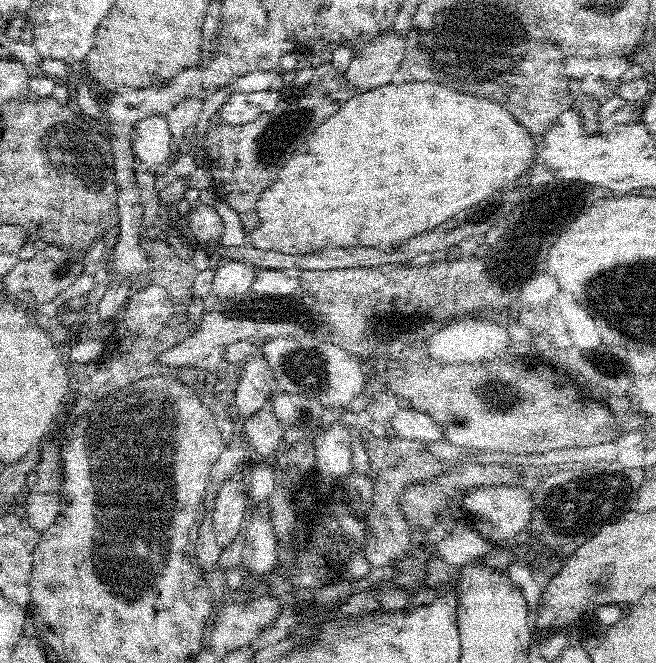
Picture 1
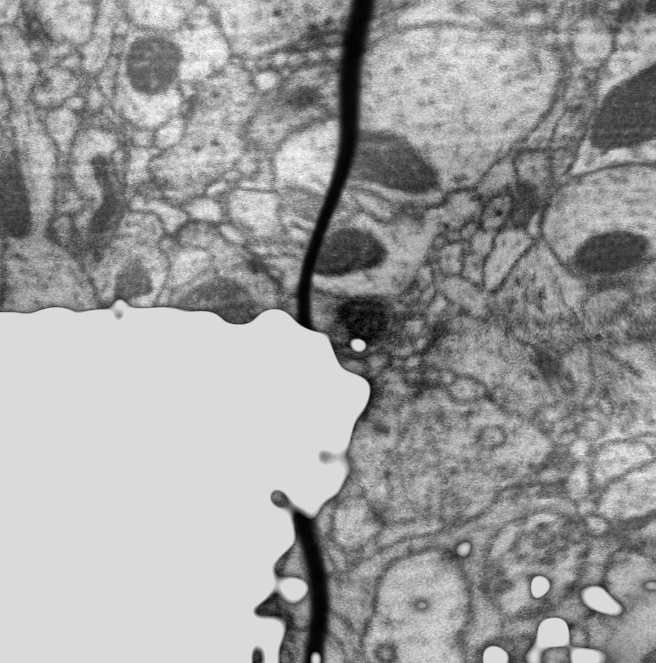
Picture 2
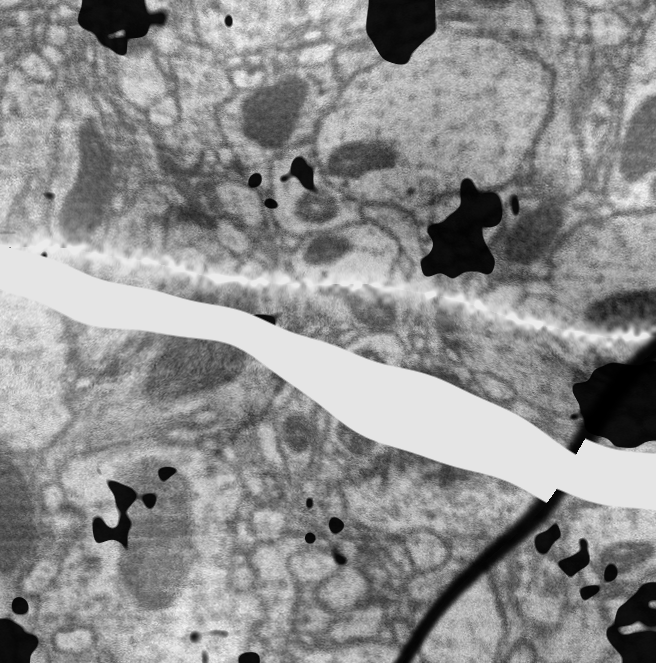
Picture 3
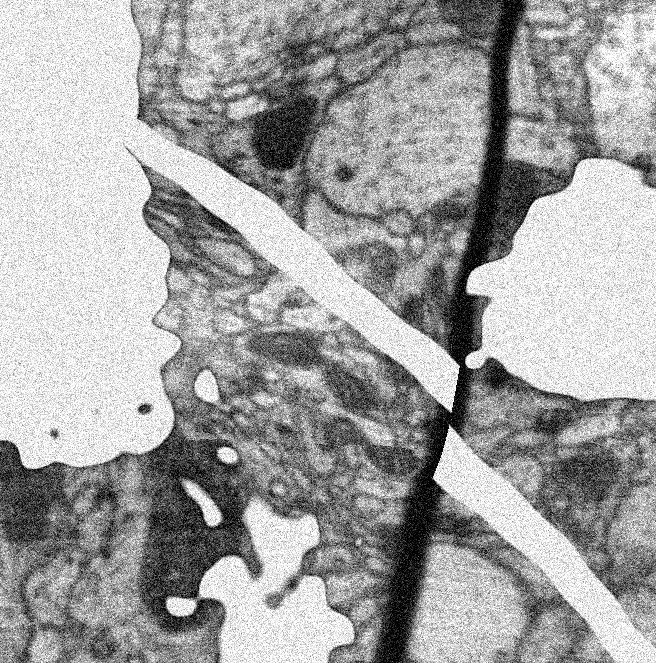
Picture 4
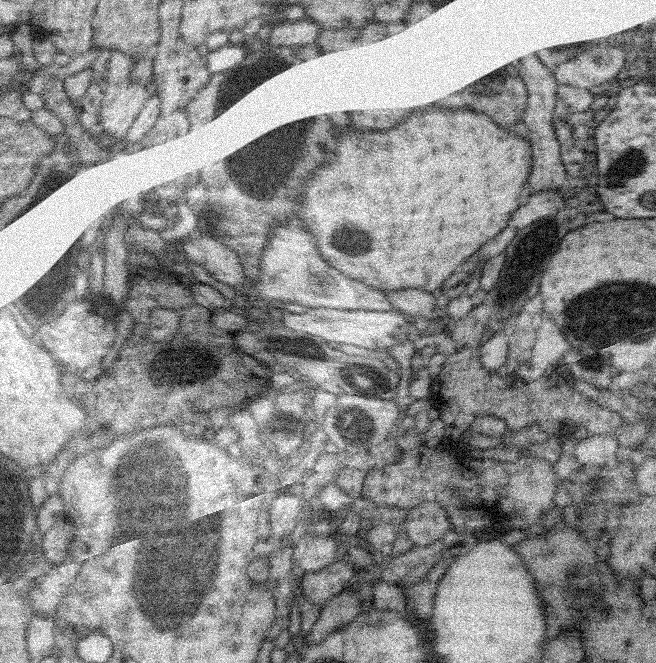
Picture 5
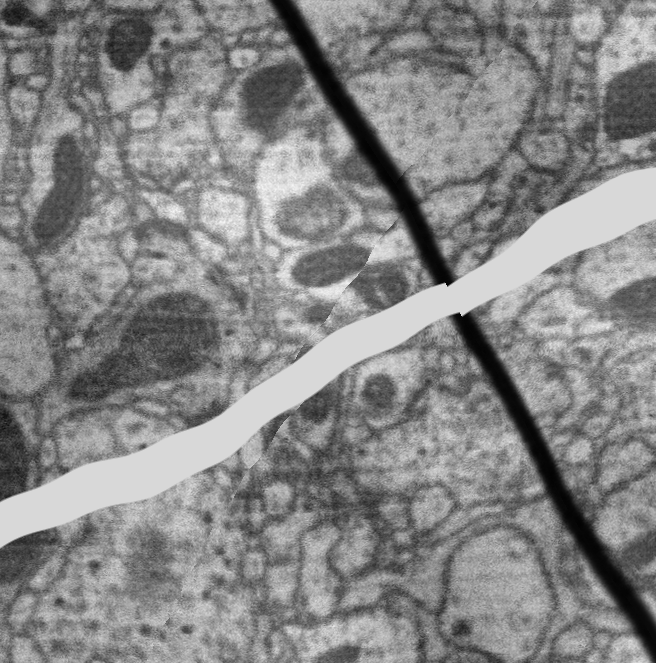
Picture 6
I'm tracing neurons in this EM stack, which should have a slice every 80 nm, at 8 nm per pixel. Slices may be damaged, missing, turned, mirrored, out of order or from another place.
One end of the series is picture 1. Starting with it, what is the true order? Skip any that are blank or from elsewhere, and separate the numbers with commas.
1, 4, 5, 3, 6, 2

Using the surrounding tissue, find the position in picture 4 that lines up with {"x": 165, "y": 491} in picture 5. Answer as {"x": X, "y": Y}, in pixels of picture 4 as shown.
{"x": 210, "y": 472}

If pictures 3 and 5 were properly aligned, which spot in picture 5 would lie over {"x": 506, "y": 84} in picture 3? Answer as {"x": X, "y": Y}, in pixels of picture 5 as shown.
{"x": 500, "y": 150}

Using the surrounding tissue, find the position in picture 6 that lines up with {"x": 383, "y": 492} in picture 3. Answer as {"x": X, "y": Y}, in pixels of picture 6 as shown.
{"x": 402, "y": 451}

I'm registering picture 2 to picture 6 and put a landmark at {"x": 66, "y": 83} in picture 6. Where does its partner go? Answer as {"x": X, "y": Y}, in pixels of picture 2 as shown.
{"x": 95, "y": 108}

